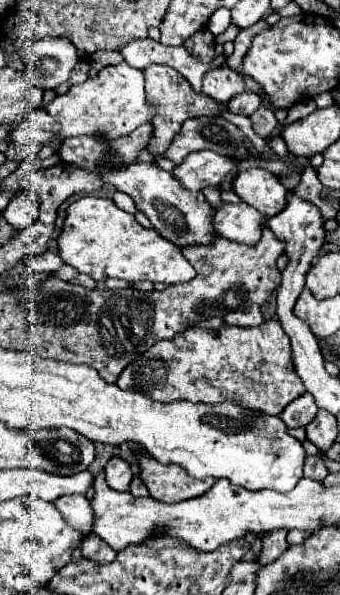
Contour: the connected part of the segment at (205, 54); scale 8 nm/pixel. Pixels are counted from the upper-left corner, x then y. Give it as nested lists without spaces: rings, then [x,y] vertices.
[[[200,30],[198,34],[190,36],[184,44],[186,50],[190,50],[190,54],[194,54],[194,58],[202,58],[202,62],[214,62],[214,36],[210,30]]]

